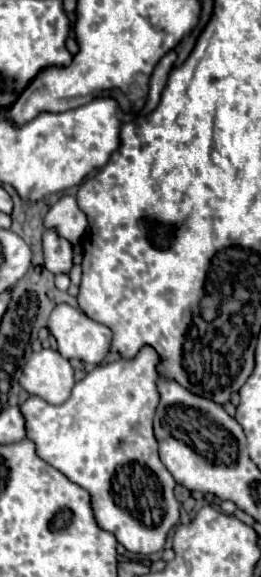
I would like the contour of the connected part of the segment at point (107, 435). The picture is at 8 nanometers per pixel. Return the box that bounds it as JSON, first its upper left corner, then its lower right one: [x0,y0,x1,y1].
[21,347,181,555]

